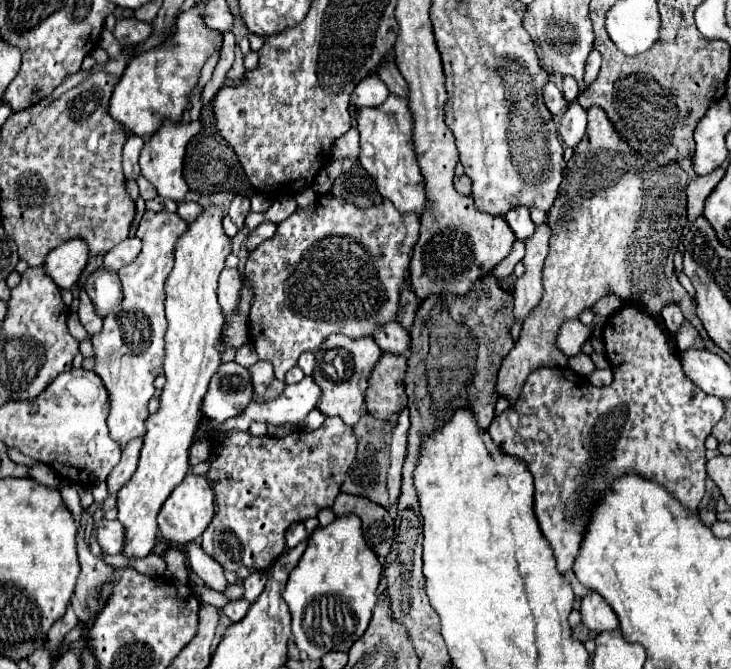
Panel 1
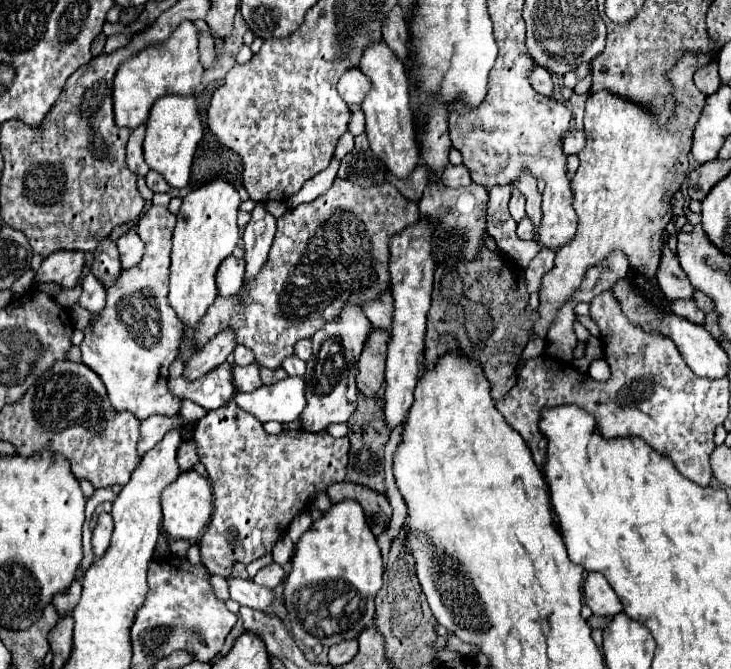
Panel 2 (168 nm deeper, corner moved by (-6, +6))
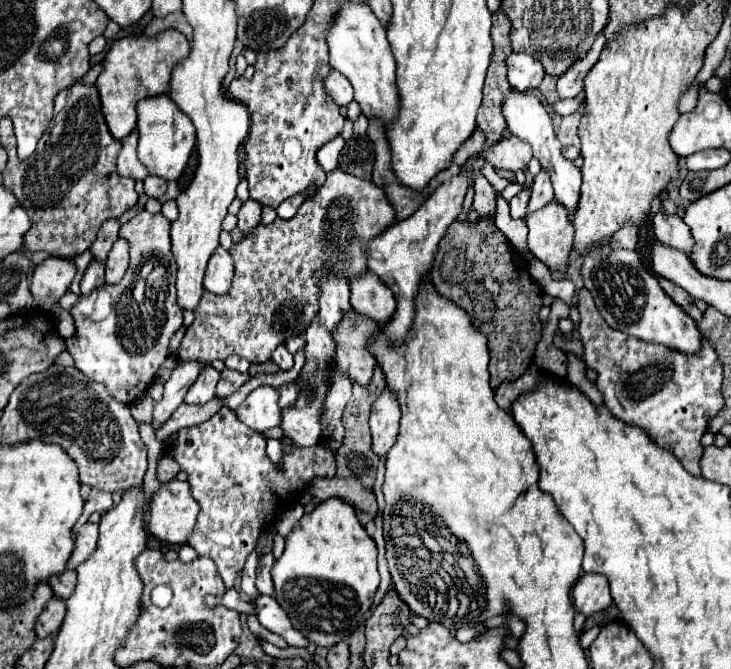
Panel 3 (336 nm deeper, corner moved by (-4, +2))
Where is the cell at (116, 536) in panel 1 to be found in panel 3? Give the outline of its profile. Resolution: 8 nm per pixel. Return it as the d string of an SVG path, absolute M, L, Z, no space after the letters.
M84 524L76 536L76 548L68 560L68 568L78 566L80 562L84 562L84 558L88 558L88 554L92 554L92 550L96 550L96 542L98 542L98 524Z

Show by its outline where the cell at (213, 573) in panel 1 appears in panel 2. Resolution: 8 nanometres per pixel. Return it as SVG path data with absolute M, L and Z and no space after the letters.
M228 578L228 582L230 582L230 598L236 600L240 606L248 606L264 614L274 614L280 620L286 618L286 608L274 590L258 586L252 580Z

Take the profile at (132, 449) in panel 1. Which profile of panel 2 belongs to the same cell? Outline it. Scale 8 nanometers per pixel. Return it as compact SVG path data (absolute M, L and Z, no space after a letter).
M150 416L142 422L140 428L140 442L138 442L138 454L146 454L148 450L152 450L162 436L172 430L174 426L182 426L182 416Z

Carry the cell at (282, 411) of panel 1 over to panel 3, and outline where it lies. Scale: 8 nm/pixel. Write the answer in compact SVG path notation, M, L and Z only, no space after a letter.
M258 386L252 390L242 406L236 410L236 416L256 432L280 426L282 408L278 404L280 392L274 386Z

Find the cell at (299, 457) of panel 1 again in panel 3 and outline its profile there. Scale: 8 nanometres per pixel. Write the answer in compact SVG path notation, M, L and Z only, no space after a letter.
M222 408L220 412L216 412L208 422L202 422L178 432L176 448L172 456L176 458L180 468L188 472L192 496L200 502L200 508L202 508L188 544L198 552L198 556L206 556L214 560L226 588L234 586L236 574L242 572L244 562L254 550L266 524L270 524L278 514L282 514L286 506L294 502L294 496L304 492L310 480L336 476L336 452L328 450L328 446L316 444L316 446L296 450L296 446L292 446L288 438L282 438L280 442L282 442L282 462L274 464L266 454L266 438L262 434L256 434L256 430L244 426L244 422L236 418L236 412L228 408Z

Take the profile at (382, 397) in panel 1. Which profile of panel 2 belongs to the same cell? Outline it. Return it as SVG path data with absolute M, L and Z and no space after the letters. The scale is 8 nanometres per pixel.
M372 328L366 342L364 342L364 350L358 360L356 384L358 384L358 390L366 396L374 396L384 382L384 362L386 362L388 336L390 334L386 330Z

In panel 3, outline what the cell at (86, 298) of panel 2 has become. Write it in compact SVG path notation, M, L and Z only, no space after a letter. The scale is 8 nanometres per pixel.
M92 260L88 270L84 272L80 290L82 290L82 294L90 294L94 288L100 288L100 286L104 286L104 266L100 262Z

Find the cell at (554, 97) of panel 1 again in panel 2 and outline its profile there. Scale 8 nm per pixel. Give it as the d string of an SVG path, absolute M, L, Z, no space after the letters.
M534 64L532 68L532 74L530 74L530 84L534 86L534 90L542 96L552 96L552 90L554 90L554 84L552 84L552 76L550 72L540 66L540 64Z

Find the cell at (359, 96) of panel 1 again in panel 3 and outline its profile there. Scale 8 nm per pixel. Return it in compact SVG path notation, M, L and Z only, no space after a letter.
M332 70L324 82L324 88L326 92L334 98L334 102L338 106L348 106L352 100L354 100L354 94L352 94L352 84L344 78L344 74Z

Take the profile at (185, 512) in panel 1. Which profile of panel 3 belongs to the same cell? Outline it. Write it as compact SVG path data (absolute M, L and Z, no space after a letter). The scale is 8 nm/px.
M188 482L162 484L150 504L148 530L162 542L182 546L192 536L200 504L192 498Z

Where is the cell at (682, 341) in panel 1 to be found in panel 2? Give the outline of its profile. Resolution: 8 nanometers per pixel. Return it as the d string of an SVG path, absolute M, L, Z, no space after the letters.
M674 300L672 302L672 312L678 314L678 316L688 318L692 322L698 322L698 324L704 322L704 312L696 306L694 300Z

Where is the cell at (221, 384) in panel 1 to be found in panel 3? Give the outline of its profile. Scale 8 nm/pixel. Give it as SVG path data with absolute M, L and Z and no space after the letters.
M214 368L204 370L198 380L190 386L184 402L186 404L204 404L210 402L212 398L216 398L216 382L220 380L220 372Z

